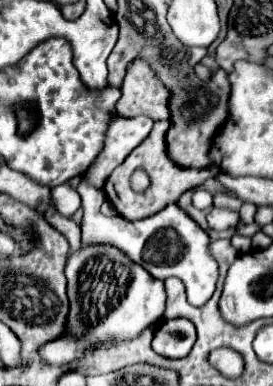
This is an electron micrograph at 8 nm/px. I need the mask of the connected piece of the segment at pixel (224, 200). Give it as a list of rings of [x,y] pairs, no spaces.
[[[216,194],[214,196],[214,206],[220,206],[220,208],[228,208],[228,210],[238,210],[242,204],[240,198],[232,196],[232,194]]]

